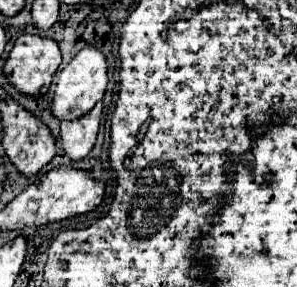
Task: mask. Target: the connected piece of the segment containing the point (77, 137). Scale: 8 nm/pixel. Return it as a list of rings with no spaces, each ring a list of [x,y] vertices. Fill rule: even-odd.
[[[102,101],[94,105],[94,111],[88,111],[80,119],[64,121],[60,125],[62,135],[62,149],[70,159],[82,159],[90,153],[90,149],[96,143],[98,127],[100,127],[100,115],[102,115]]]

